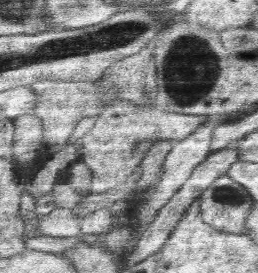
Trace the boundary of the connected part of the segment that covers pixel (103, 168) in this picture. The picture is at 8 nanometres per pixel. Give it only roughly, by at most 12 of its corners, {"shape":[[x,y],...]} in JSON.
{"shape":[[104,107],[75,143],[91,192],[128,180],[155,143],[186,139],[213,118]]}

